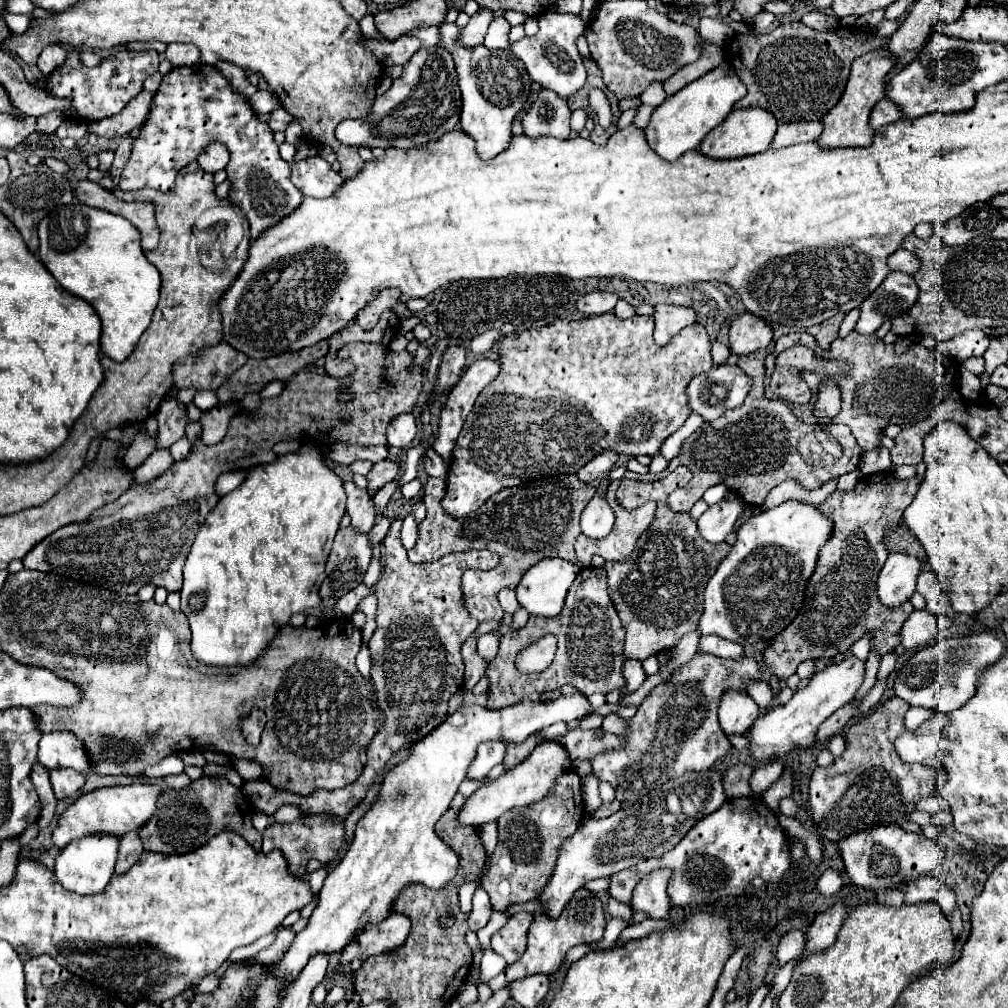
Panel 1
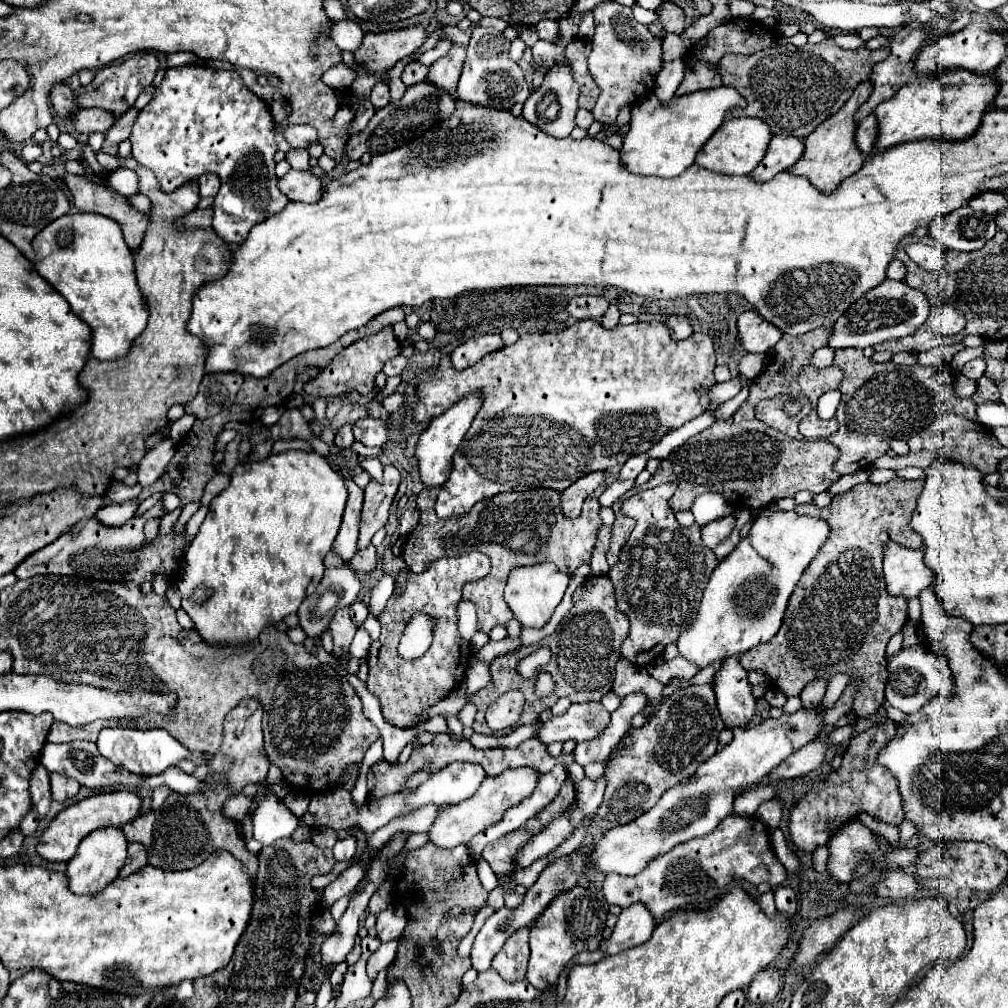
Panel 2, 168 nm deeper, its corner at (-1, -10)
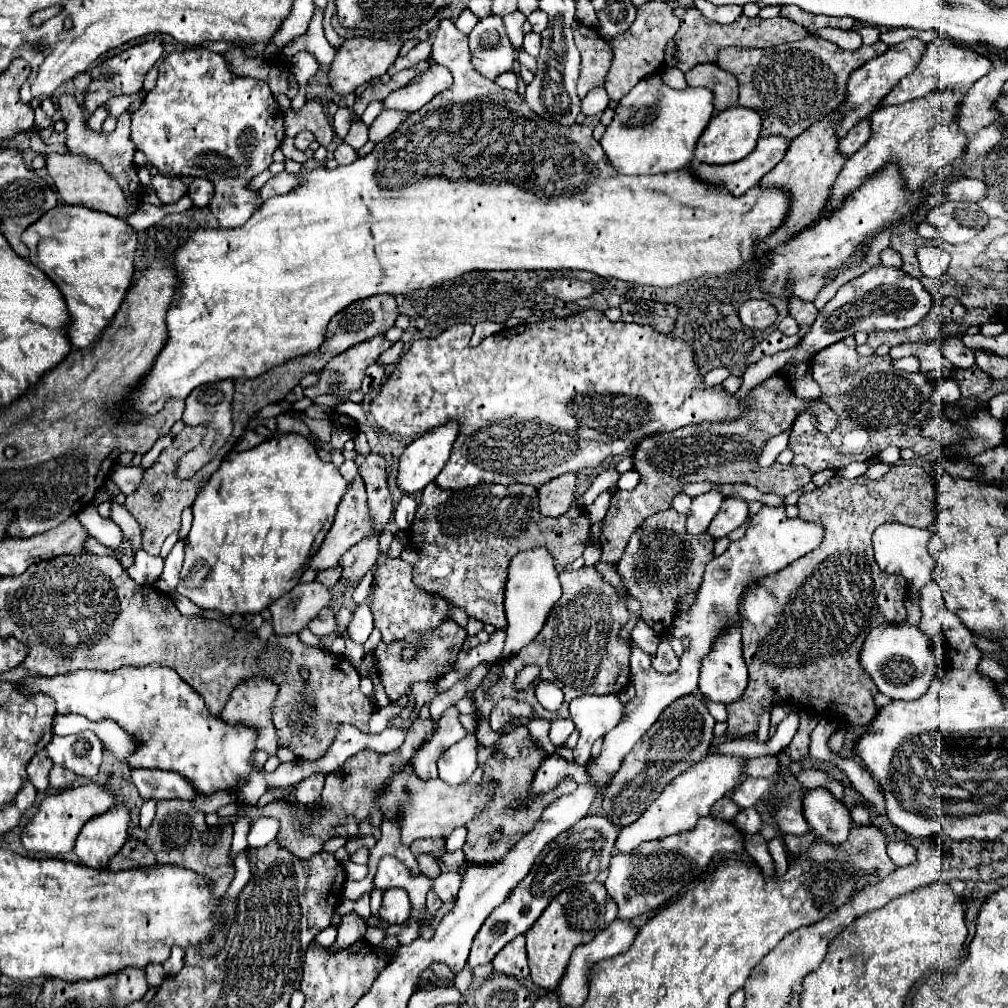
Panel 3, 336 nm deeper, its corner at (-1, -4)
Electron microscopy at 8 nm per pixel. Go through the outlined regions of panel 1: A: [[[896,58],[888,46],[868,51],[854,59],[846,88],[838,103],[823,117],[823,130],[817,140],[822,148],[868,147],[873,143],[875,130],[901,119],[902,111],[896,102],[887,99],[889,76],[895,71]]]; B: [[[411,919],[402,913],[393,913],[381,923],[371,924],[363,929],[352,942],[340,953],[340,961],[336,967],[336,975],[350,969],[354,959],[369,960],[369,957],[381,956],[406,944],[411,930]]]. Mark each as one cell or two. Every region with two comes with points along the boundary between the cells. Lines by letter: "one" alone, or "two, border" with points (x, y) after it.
A: two, border (886, 98), (882, 98), (871, 109), (869, 114), (869, 125), (874, 130)
B: one

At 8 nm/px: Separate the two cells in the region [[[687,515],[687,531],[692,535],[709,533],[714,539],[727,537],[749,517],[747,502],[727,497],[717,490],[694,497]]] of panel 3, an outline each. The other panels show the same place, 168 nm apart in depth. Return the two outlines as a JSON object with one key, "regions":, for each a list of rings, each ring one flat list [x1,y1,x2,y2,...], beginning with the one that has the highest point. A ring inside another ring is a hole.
{"regions":[[[717,490,705,492,698,497,694,497,691,510,687,515,687,531,692,535,706,533,711,520,717,515,721,504,726,500,725,495]],[[727,497,717,515,711,520,706,533,712,535,714,539,727,537,749,517,747,504,739,497]]]}

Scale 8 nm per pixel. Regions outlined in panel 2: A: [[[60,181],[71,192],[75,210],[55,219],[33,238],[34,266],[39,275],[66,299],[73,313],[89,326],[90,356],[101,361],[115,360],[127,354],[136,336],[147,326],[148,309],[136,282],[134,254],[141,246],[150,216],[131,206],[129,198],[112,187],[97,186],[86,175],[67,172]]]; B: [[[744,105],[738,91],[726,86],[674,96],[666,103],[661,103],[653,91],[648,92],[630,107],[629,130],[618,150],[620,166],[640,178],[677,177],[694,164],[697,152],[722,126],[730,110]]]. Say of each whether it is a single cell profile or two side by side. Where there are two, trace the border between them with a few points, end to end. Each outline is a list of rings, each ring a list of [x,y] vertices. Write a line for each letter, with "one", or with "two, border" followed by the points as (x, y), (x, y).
A: two, border (74, 210), (98, 213), (112, 218), (120, 227), (124, 242), (134, 253)
B: one

